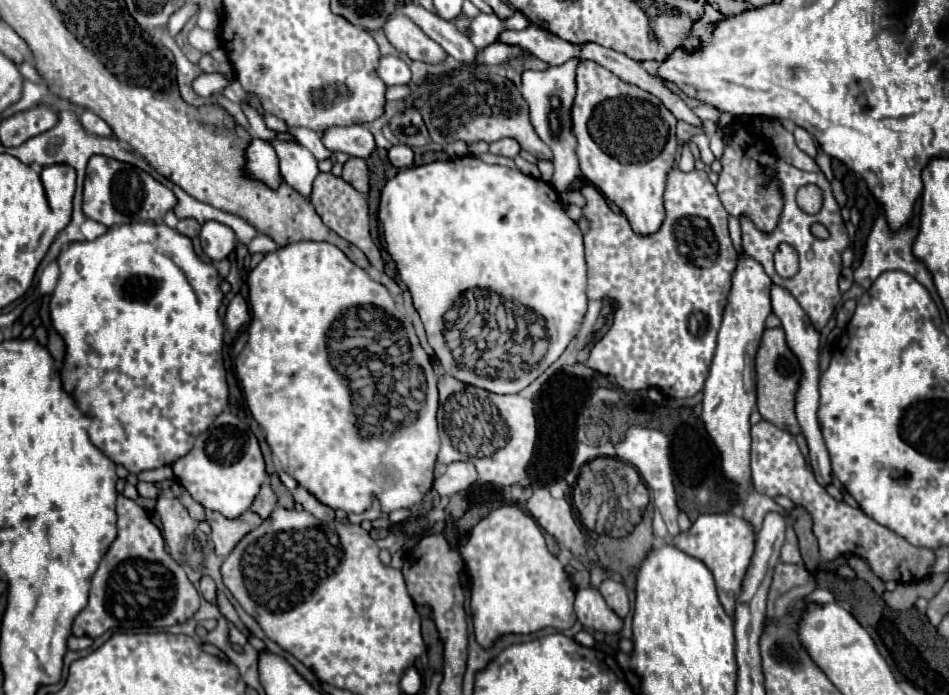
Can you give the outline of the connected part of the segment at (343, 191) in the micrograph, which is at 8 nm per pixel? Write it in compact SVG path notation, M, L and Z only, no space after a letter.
M320 172L312 184L312 194L310 194L310 202L312 206L316 208L318 216L322 218L322 222L332 228L338 236L346 238L350 244L358 246L366 258L370 260L372 268L376 270L382 270L384 268L384 262L382 262L382 256L380 256L380 250L376 248L376 244L372 242L370 238L370 226L368 226L368 202L366 198L354 190L354 186L350 186L348 182L344 182L340 176L334 176L332 172L324 174Z

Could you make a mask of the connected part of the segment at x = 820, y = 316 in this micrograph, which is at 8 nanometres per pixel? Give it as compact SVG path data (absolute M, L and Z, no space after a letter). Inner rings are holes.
M776 158L774 168L772 168L772 166L766 166L766 168L764 168L764 174L766 174L766 178L770 178L772 174L776 174L776 178L778 178L778 182L780 182L780 192L782 192L784 208L782 208L782 212L780 212L778 226L776 226L772 232L768 232L768 234L762 232L762 230L758 230L756 224L754 224L748 216L740 216L744 252L746 252L750 258L758 260L758 262L764 266L766 274L772 278L774 284L780 284L780 286L784 286L786 290L790 290L790 292L794 294L794 298L798 300L798 304L800 304L800 306L804 308L804 312L808 314L812 326L814 326L816 330L822 330L822 328L826 326L826 322L830 320L830 316L834 314L836 306L838 306L840 300L842 300L842 294L840 294L840 290L838 290L838 278L840 278L840 270L842 270L842 252L848 248L850 238L846 236L848 232L846 232L844 220L842 220L842 216L840 216L840 206L838 206L838 202L834 200L830 182L826 180L826 176L824 176L822 172L804 172L804 170L798 170L798 168L794 168L792 164L784 162L782 158ZM806 184L816 184L816 186L822 188L822 192L824 192L824 206L822 206L822 210L820 210L818 214L814 214L814 216L802 212L802 210L798 208L798 204L796 204L796 192L798 192L800 186L806 186ZM814 222L820 222L820 224L824 224L824 226L828 228L830 236L828 236L826 240L818 240L818 238L812 236L810 224L814 224ZM782 242L790 244L790 246L798 252L798 256L800 256L800 272L798 272L796 276L792 276L792 278L780 278L780 276L776 274L776 270L774 270L774 260L772 260L772 256L774 256L778 244L782 244Z

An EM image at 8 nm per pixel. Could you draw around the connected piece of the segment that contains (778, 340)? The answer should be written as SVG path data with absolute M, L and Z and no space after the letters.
M770 328L764 330L760 350L756 354L756 380L758 380L758 410L764 420L776 424L778 428L786 428L792 436L800 434L800 426L794 412L794 400L796 390L800 382L800 362L794 356L794 352L788 348L784 330L782 328Z

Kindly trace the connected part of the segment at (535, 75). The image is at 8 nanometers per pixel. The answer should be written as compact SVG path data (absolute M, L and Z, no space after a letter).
M570 58L560 66L548 66L546 70L524 70L522 72L522 98L528 102L530 124L536 134L550 146L554 152L554 178L552 186L558 192L564 192L576 178L582 176L576 156L576 136L572 132L572 104L576 96L576 68L580 58Z

